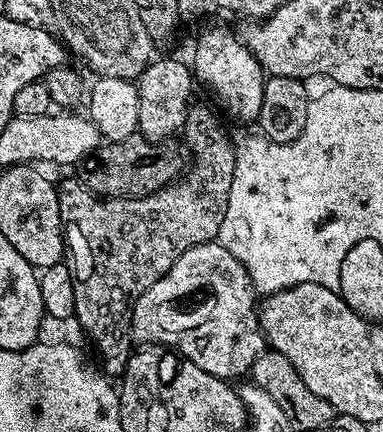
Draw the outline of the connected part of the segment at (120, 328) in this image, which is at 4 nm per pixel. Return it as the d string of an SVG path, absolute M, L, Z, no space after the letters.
M197 106L190 107L189 113L185 115L185 126L183 129L183 137L185 136L184 143L191 150L198 152L198 159L200 163L196 171L188 176L184 184L175 182L173 186L169 186L169 190L161 192L158 196L153 196L152 199L144 199L137 201L131 199L128 203L122 203L118 198L102 198L89 191L88 187L81 186L76 188L75 185L69 184L64 189L63 187L58 191L57 197L59 198L59 214L61 215L61 224L65 227L65 243L67 245L68 255L73 256L71 261L71 271L73 277L73 290L74 290L74 310L73 316L75 320L81 323L83 331L89 335L91 343L97 347L97 352L101 355L101 360L105 363L103 372L106 377L120 378L125 375L125 364L129 361L131 355L131 325L133 323L133 307L135 302L140 298L145 291L151 286L155 286L155 282L159 282L159 278L163 278L163 274L167 274L167 270L171 270L171 266L175 266L175 262L179 258L179 254L183 254L191 246L199 246L200 244L209 243L208 236L213 236L217 230L218 224L221 222L221 214L224 212L226 189L229 188L230 169L232 167L232 156L230 156L229 144L226 144L225 136L222 136L221 128L218 128L218 123L222 117L216 111L212 112L209 108L197 108Z

